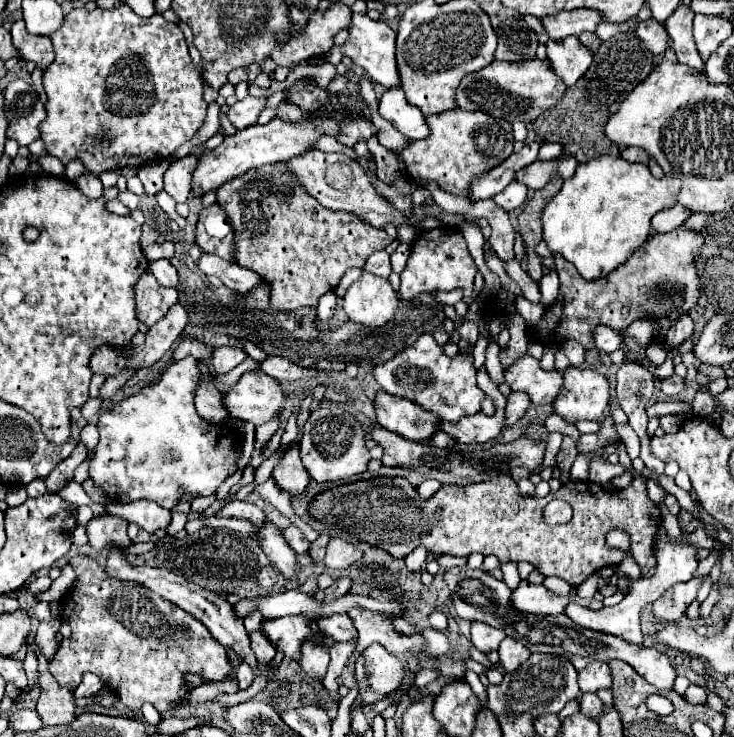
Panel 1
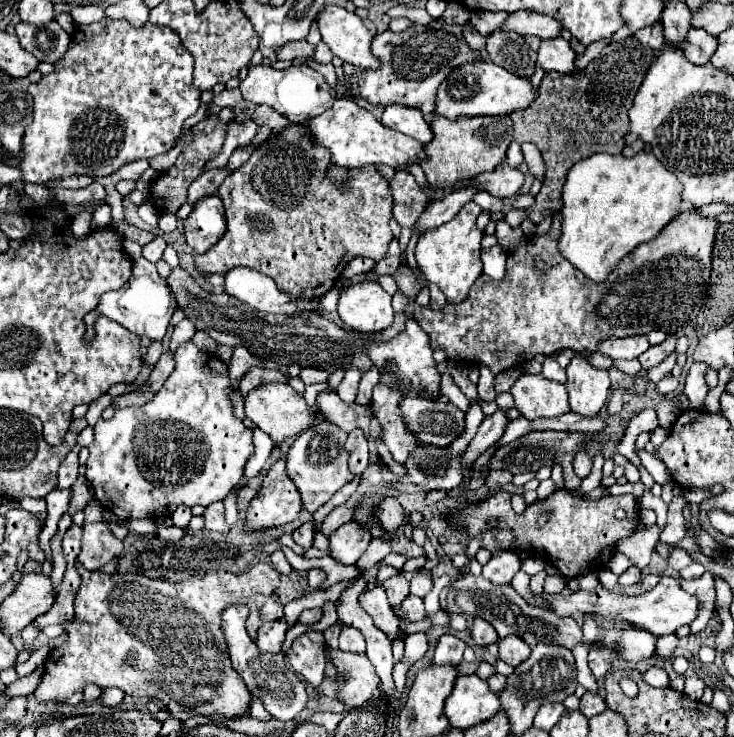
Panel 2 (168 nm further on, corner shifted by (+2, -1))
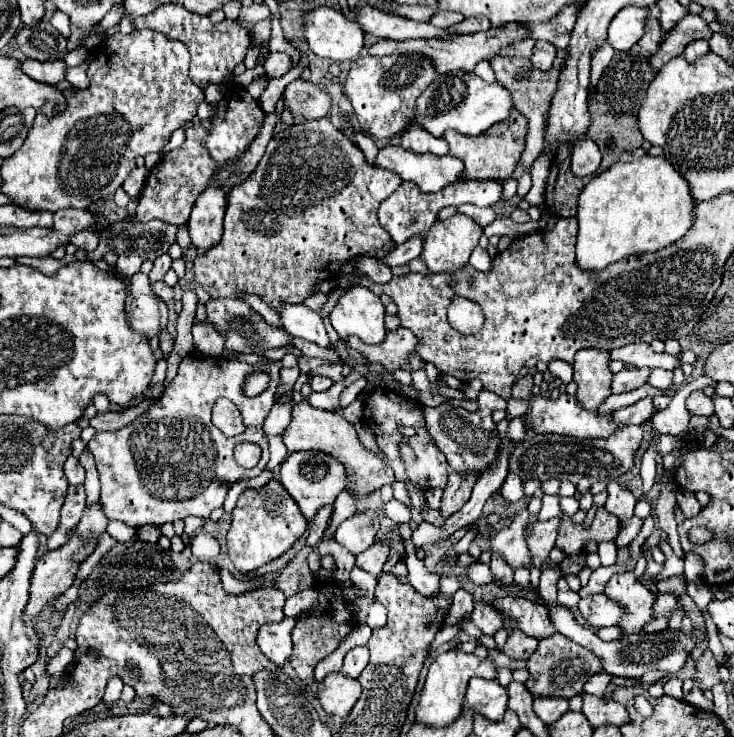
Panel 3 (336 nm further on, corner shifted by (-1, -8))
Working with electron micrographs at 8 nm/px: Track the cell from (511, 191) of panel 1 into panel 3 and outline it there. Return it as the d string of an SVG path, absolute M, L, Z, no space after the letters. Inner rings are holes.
M460 205L458 207L458 213L464 213L464 215L468 215L468 217L472 217L478 225L488 225L488 223L492 223L494 219L496 219L496 213L494 213L494 209L492 207L476 207L476 205Z

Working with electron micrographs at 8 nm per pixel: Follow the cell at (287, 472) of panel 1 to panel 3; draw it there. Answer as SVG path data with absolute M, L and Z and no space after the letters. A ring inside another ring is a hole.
M270 481L260 489L252 489L240 495L238 505L232 513L232 527L228 531L228 555L240 573L250 573L260 565L280 557L288 551L298 537L306 531L308 521L300 513L296 501L280 485L280 481Z

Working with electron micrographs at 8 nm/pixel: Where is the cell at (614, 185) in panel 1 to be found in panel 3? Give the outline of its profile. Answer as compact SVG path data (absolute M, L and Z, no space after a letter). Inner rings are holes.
M644 155L630 163L616 163L604 173L590 179L578 197L578 237L576 237L576 265L584 271L602 271L610 263L622 261L636 253L660 251L676 243L690 229L694 221L694 201L688 195L688 183L664 159Z

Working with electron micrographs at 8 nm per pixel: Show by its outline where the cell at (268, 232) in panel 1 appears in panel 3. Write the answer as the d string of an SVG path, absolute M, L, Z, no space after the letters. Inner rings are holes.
M328 119L304 121L280 131L268 143L256 171L228 193L222 241L194 259L196 281L212 299L238 297L240 291L246 291L266 295L264 301L272 309L276 309L276 301L302 303L318 283L330 281L334 275L340 277L340 267L348 259L370 251L376 251L380 259L392 253L394 241L378 221L378 207L400 183L402 179L394 171L366 163L364 153L342 137Z

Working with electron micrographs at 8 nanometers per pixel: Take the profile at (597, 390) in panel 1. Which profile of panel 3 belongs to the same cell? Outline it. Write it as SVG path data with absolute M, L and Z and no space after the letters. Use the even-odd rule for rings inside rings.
M580 349L574 361L574 381L578 385L576 401L586 411L596 411L610 397L612 373L608 369L608 351Z

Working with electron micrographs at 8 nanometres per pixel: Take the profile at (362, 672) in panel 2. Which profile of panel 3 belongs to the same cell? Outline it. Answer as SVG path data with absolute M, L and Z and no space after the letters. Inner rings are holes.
M332 671L318 683L318 699L326 713L336 717L348 717L352 707L362 695L362 685L358 679L344 675L342 671Z

